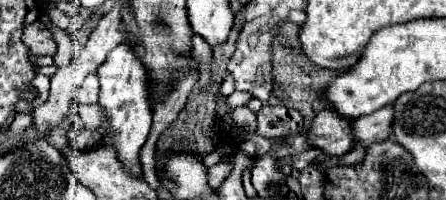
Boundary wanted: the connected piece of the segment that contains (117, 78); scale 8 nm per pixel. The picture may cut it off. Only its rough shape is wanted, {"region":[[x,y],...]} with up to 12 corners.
{"region":[[130,43],[98,71],[106,123],[70,125],[72,147],[110,145],[142,175],[152,125],[150,85]]}

